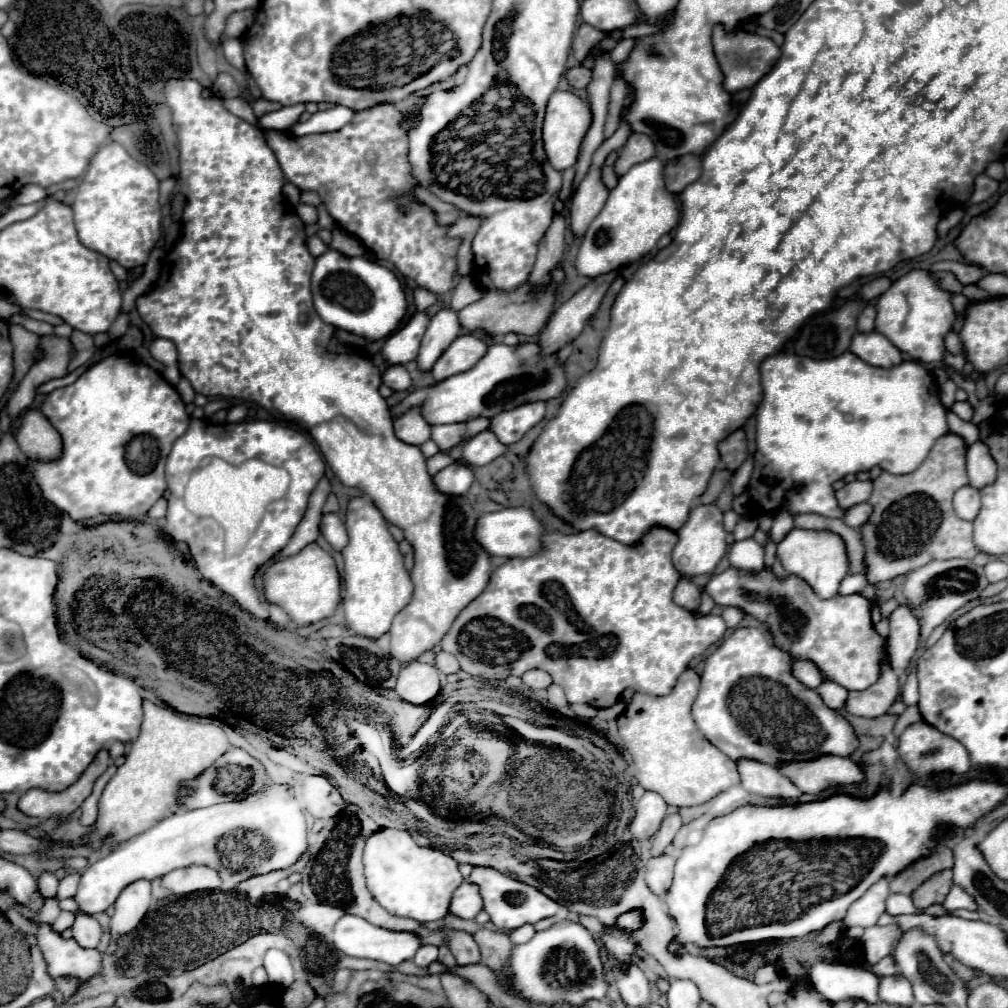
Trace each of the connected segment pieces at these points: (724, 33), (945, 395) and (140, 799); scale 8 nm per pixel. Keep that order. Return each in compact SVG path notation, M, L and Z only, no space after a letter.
M715 25L713 29L713 51L725 75L725 89L729 93L755 87L757 81L773 69L777 57L781 55L781 49L769 37L759 37L747 31L727 31L723 25Z
M947 379L947 381L941 385L939 395L941 395L941 403L943 403L947 409L955 403L955 391L957 391L957 385L955 385L951 379Z
M143 701L143 711L141 733L131 743L125 763L117 769L99 799L95 831L87 835L87 843L95 851L115 849L131 837L147 831L149 825L169 817L171 811L177 811L179 795L191 793L197 777L231 747L225 731L217 725L183 719L175 709L159 707L151 701Z

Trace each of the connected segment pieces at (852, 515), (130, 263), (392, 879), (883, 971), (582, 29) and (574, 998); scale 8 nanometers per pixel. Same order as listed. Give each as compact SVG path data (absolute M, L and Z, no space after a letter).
M861 503L861 505L855 505L853 509L845 511L843 513L843 521L849 525L849 527L863 527L869 517L873 513L873 507L869 503Z
M119 143L103 145L77 187L73 213L79 241L85 247L117 261L125 269L145 265L151 249L161 237L159 179Z
M379 829L367 839L363 851L363 867L367 889L379 901L379 905L391 915L409 917L419 923L447 917L451 897L463 883L463 875L453 857L439 849L419 847L407 831L399 829Z
M885 957L885 959L881 959L877 965L873 965L871 967L871 971L873 973L879 973L879 975L897 975L897 967L893 965L893 959L891 957Z
M579 25L577 33L575 33L575 39L573 39L573 57L577 61L585 61L589 51L593 47L597 47L603 39L605 39L603 31L597 31L597 29L589 27L589 25Z
M557 923L555 927L537 931L529 943L515 945L509 959L505 961L505 969L499 973L499 981L531 1005L547 1007L583 1007L591 999L603 1001L609 991L605 967L601 961L601 947L595 937L579 923Z

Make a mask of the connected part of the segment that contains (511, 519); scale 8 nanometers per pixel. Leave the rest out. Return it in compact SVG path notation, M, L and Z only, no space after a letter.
M511 507L495 513L483 513L477 517L473 539L489 553L497 557L529 557L541 551L543 525L525 507Z

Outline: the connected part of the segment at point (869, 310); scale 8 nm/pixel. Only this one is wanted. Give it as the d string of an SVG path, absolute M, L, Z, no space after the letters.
M867 305L857 319L857 331L859 333L871 333L873 325L875 325L875 307Z

